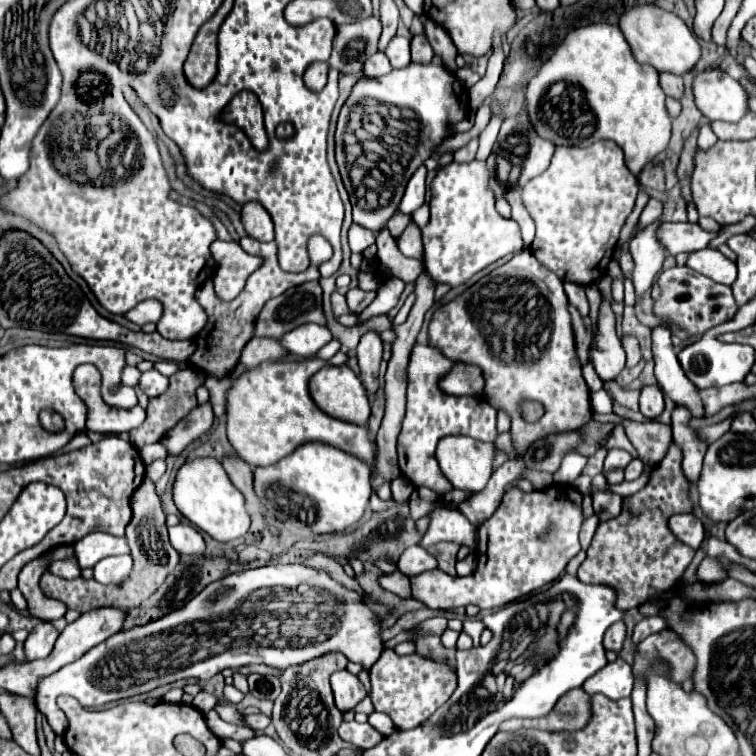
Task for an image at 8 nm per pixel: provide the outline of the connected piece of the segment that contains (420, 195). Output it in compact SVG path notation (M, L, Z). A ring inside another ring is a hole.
M420 166L406 186L404 198L400 202L400 210L404 214L412 214L416 208L424 204L424 196L426 196L426 168Z

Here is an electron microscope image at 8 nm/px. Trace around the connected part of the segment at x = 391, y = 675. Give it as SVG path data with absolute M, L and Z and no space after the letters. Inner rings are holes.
M384 650L378 662L370 668L372 682L372 704L376 712L388 714L396 728L410 730L422 724L438 710L456 689L456 672L452 668L444 668L442 664L432 664L432 660L408 654L398 656L394 650Z

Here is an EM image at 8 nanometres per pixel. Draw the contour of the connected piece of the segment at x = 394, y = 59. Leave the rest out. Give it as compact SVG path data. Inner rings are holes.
M392 38L386 46L384 54L388 56L392 68L404 68L410 64L410 40L408 38Z

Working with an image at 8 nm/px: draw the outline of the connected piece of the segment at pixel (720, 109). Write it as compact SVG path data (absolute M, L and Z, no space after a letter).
M720 68L694 74L694 102L708 120L738 122L748 108L746 88Z

